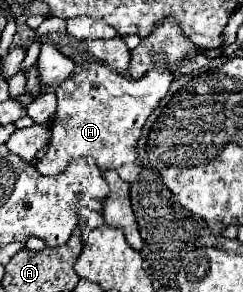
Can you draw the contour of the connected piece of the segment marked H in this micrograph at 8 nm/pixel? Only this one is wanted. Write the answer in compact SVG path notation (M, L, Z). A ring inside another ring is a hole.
M92 61L86 65L86 69L72 73L64 83L56 87L58 107L50 127L52 137L48 143L48 151L38 161L36 169L42 175L56 175L66 167L70 159L90 155L102 171L116 169L124 181L136 181L142 167L136 155L142 125L146 123L152 109L160 103L160 99L168 93L172 81L174 71L162 65L152 67L138 81L114 73L98 61Z

